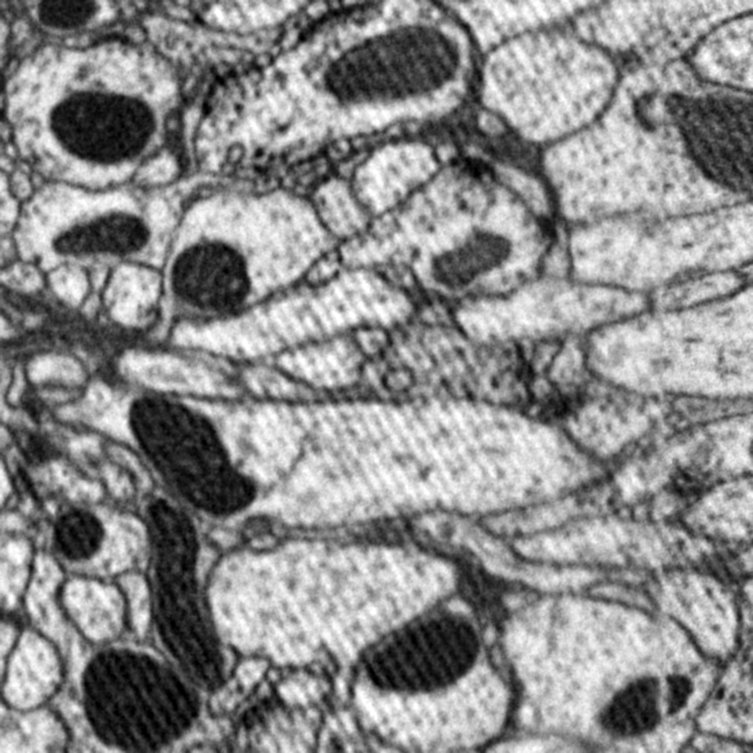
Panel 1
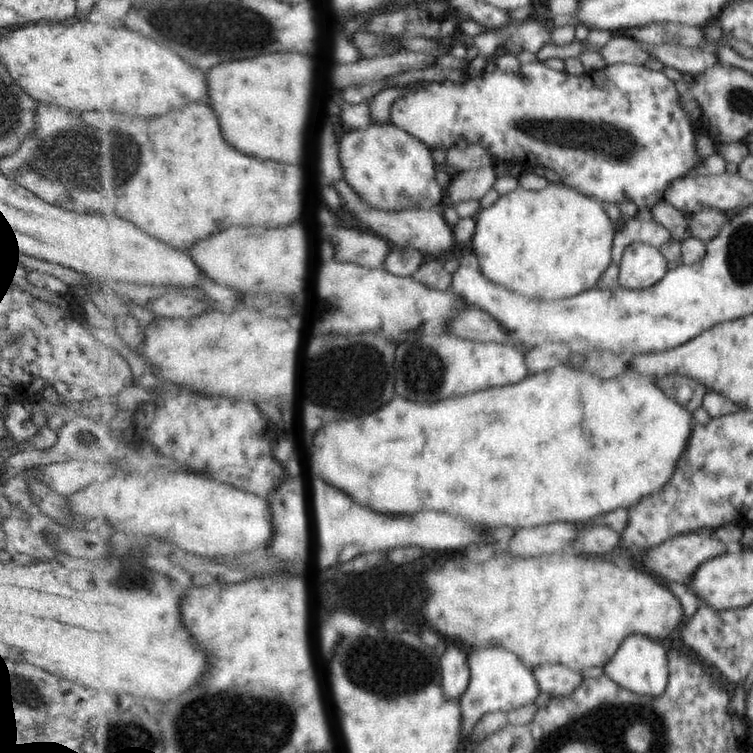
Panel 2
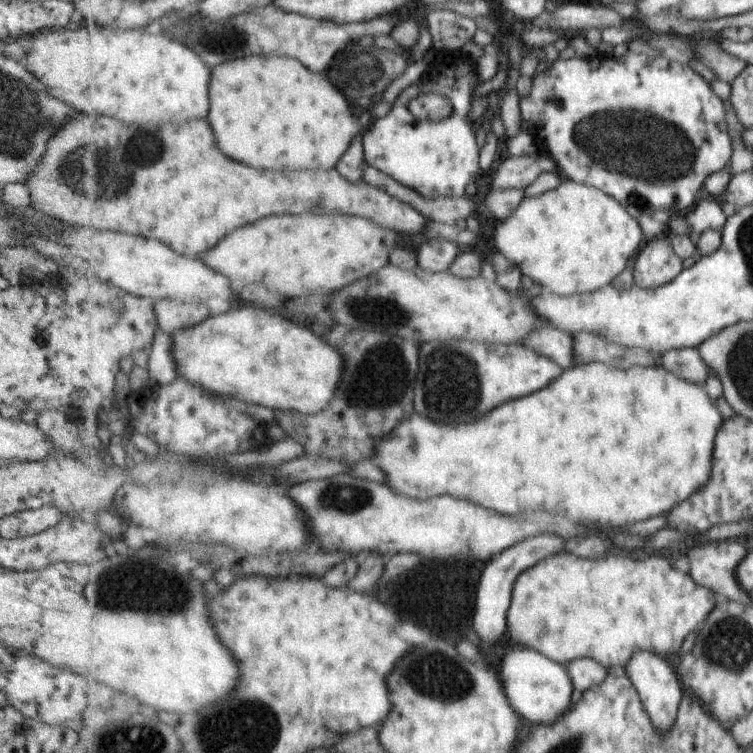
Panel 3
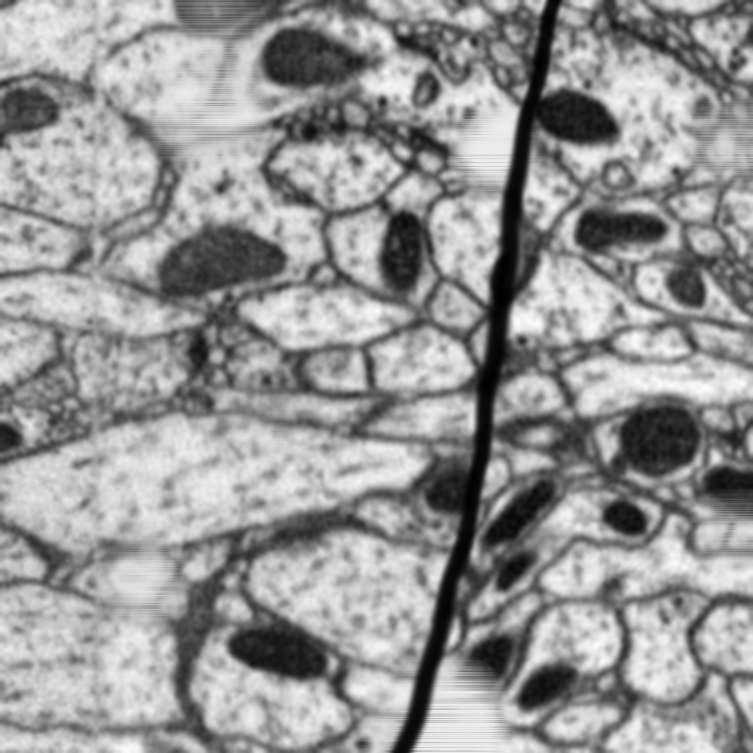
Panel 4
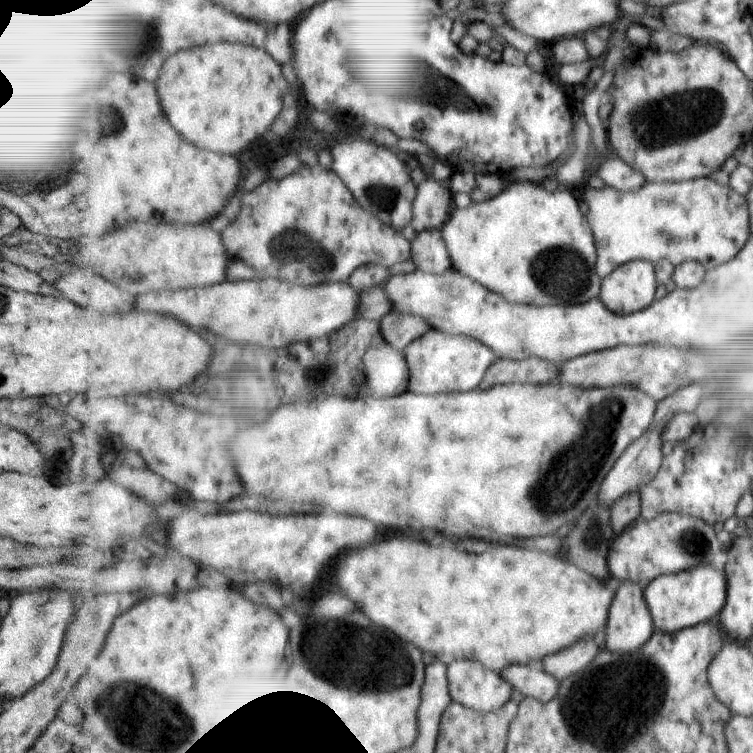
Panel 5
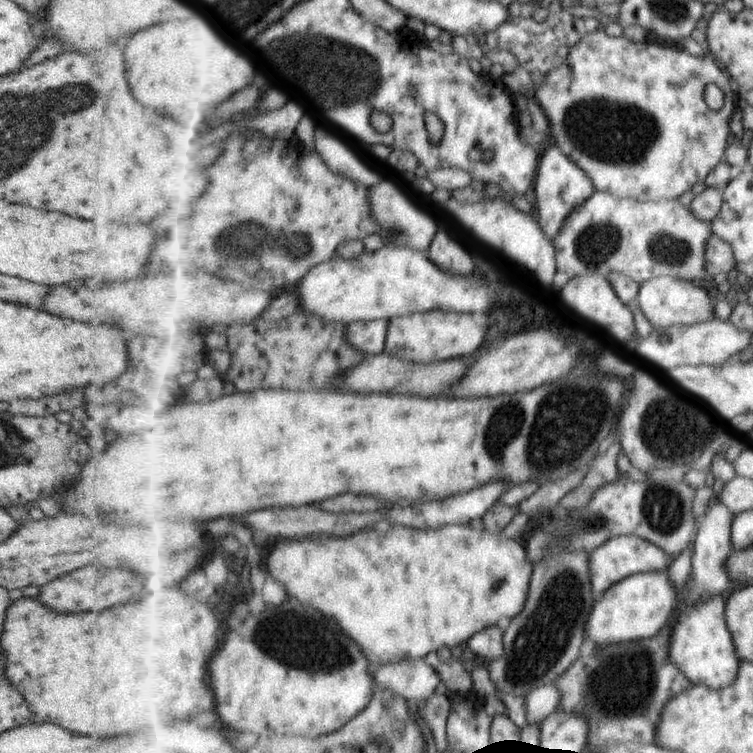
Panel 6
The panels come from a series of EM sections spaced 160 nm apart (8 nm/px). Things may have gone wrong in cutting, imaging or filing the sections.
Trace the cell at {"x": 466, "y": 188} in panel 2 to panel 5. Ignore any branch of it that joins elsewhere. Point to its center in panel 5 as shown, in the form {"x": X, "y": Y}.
{"x": 434, "y": 207}

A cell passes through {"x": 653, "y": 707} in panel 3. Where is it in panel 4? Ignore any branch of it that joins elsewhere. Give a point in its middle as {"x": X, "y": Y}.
{"x": 588, "y": 571}

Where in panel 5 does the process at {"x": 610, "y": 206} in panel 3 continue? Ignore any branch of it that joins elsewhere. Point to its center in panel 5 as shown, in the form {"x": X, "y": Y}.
{"x": 533, "y": 247}

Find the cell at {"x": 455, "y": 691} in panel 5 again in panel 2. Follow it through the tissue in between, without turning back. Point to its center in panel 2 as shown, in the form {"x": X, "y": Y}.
{"x": 501, "y": 682}

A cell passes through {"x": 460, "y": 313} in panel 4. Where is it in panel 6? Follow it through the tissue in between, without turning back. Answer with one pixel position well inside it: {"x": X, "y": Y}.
{"x": 453, "y": 258}

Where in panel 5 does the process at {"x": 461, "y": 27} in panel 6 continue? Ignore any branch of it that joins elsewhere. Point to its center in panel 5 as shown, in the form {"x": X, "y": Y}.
{"x": 547, "y": 12}

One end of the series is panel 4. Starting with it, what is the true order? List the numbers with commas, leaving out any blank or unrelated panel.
4, 6, 1, 5, 2, 3

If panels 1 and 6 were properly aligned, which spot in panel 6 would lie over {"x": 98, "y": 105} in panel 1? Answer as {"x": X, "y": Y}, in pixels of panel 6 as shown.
{"x": 646, "y": 108}

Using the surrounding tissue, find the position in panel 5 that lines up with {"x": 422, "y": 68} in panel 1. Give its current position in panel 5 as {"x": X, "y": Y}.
{"x": 330, "y": 68}

